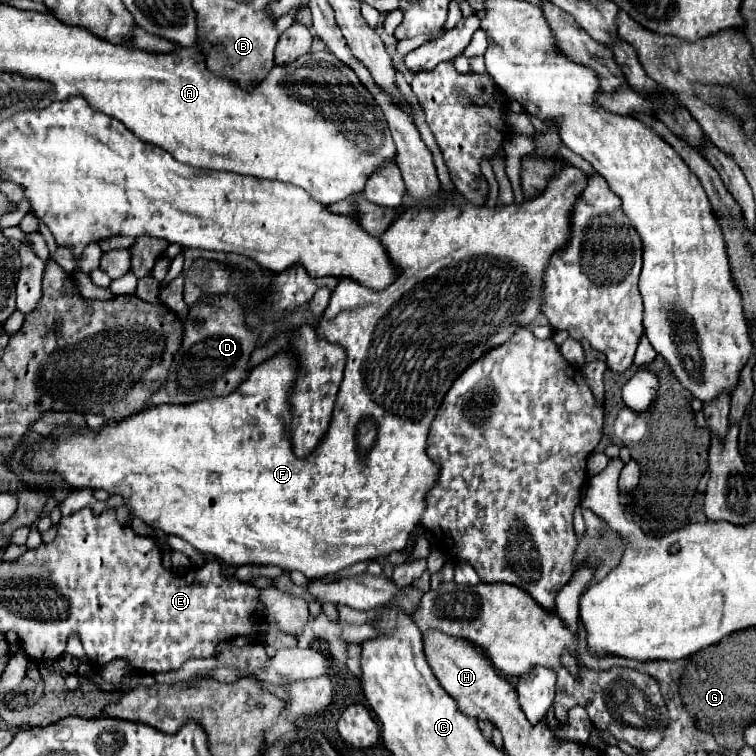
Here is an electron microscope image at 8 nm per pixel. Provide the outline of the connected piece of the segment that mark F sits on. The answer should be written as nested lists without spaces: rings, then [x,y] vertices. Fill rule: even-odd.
[[[567,166],[549,180],[549,186],[545,188],[543,194],[539,194],[531,200],[523,200],[523,204],[495,206],[495,208],[473,206],[473,204],[467,204],[467,206],[449,204],[449,206],[439,208],[439,210],[425,210],[423,208],[423,210],[407,210],[405,214],[401,214],[401,218],[397,218],[387,228],[387,232],[381,236],[381,242],[383,242],[389,258],[393,260],[395,266],[401,268],[401,276],[383,292],[369,290],[369,288],[365,288],[353,280],[343,278],[331,296],[331,302],[329,302],[329,306],[321,318],[321,324],[317,326],[319,336],[325,336],[329,342],[341,344],[347,350],[347,366],[345,366],[345,378],[343,378],[341,388],[339,388],[339,398],[335,402],[331,428],[329,428],[327,436],[323,438],[323,442],[313,450],[313,454],[307,460],[299,460],[291,450],[291,440],[289,440],[289,430],[287,430],[287,426],[289,426],[287,416],[291,416],[291,412],[289,412],[287,398],[291,394],[291,386],[295,382],[297,372],[295,372],[293,356],[289,356],[287,352],[281,352],[281,354],[261,362],[259,366],[255,366],[253,372],[249,374],[247,382],[243,382],[229,396],[209,398],[209,400],[201,400],[201,402],[195,402],[189,406],[169,406],[169,404],[153,406],[153,408],[147,408],[143,412],[137,412],[137,414],[125,418],[117,426],[103,426],[101,432],[91,430],[91,428],[79,428],[77,432],[73,432],[71,428],[57,428],[55,434],[51,434],[51,438],[49,438],[51,442],[35,445],[35,452],[32,447],[28,448],[23,453],[23,462],[26,466],[31,466],[33,472],[45,472],[45,470],[57,472],[67,484],[71,484],[75,488],[103,488],[109,494],[121,496],[131,506],[133,514],[139,516],[149,526],[159,528],[167,534],[175,534],[175,536],[187,540],[189,544],[193,544],[199,552],[213,554],[213,556],[217,556],[217,560],[221,560],[229,566],[273,564],[273,566],[281,566],[283,570],[289,570],[289,572],[299,570],[307,578],[317,578],[317,576],[325,576],[325,574],[337,574],[339,570],[349,568],[357,562],[365,562],[371,558],[387,556],[391,552],[407,550],[409,536],[421,518],[421,510],[425,510],[425,490],[429,490],[429,486],[433,484],[433,478],[437,478],[437,466],[433,466],[433,462],[429,462],[429,456],[425,454],[425,442],[427,442],[431,420],[437,414],[437,406],[441,406],[441,398],[445,396],[449,386],[455,382],[455,378],[471,362],[481,358],[493,346],[499,346],[505,340],[509,340],[513,330],[527,328],[541,314],[541,310],[539,310],[539,306],[541,306],[541,274],[543,274],[551,254],[555,254],[555,250],[563,248],[567,238],[569,238],[569,216],[567,214],[569,214],[569,208],[573,206],[573,200],[583,190],[583,186],[585,186],[585,174],[579,168]]]

